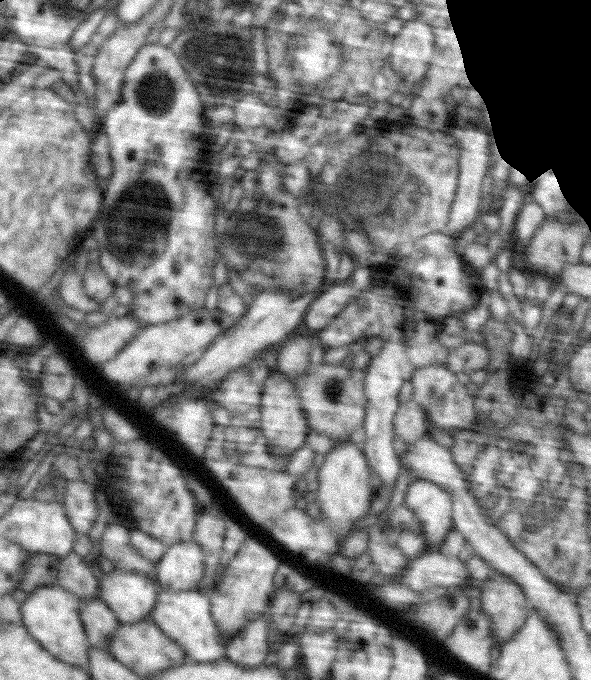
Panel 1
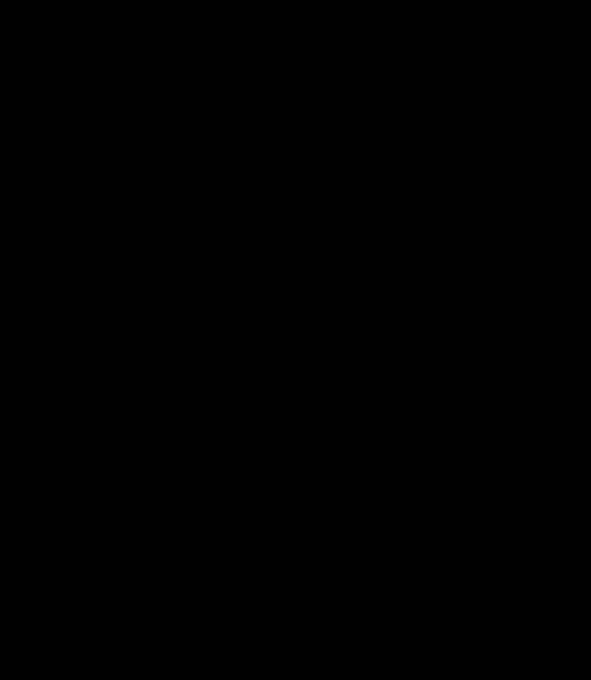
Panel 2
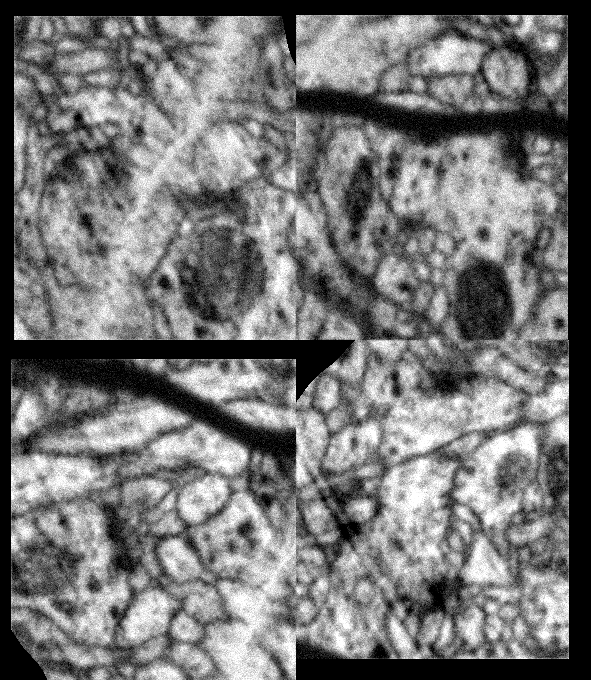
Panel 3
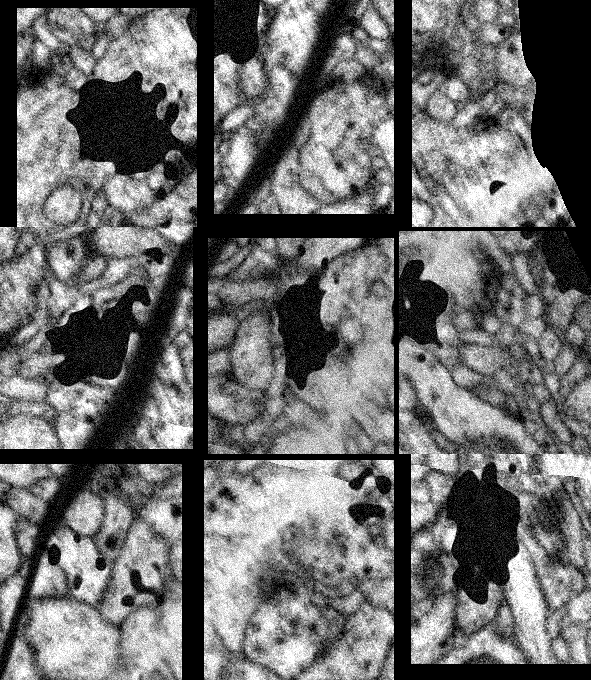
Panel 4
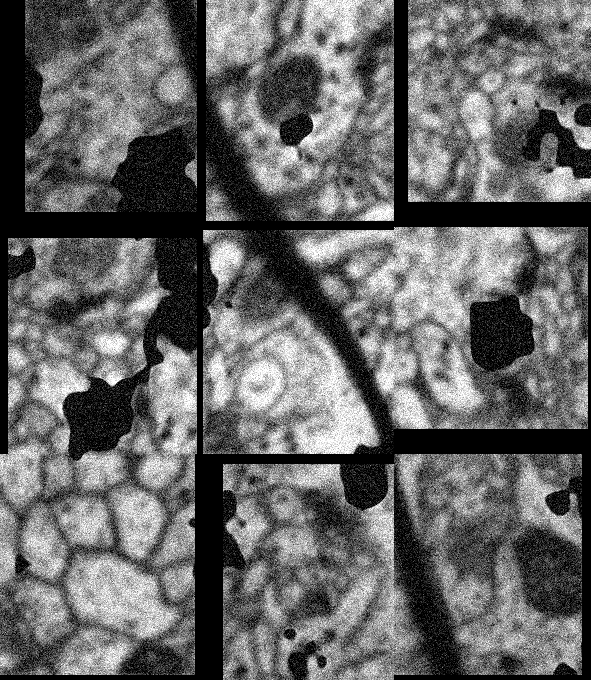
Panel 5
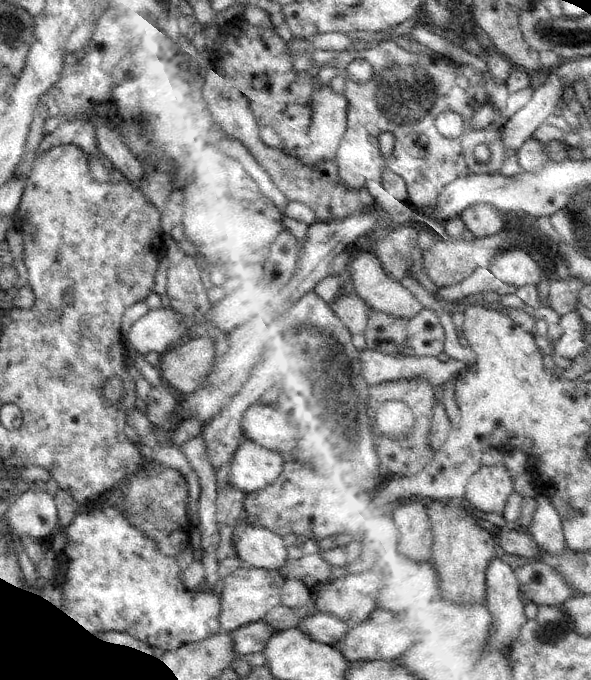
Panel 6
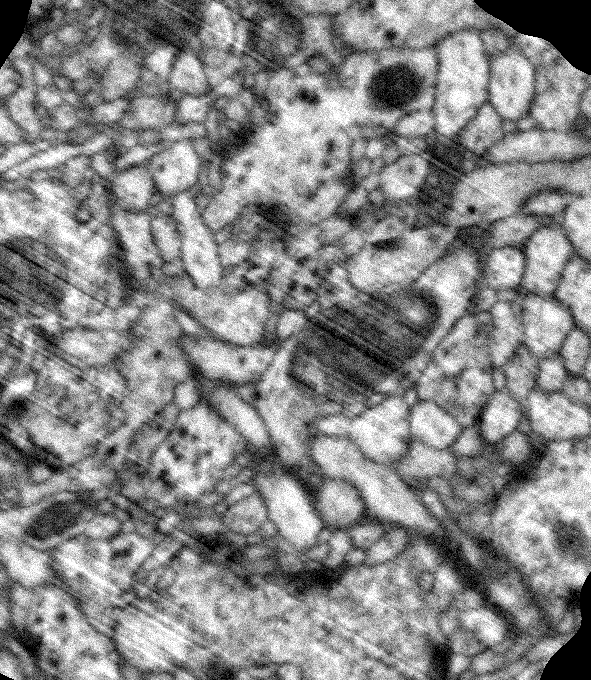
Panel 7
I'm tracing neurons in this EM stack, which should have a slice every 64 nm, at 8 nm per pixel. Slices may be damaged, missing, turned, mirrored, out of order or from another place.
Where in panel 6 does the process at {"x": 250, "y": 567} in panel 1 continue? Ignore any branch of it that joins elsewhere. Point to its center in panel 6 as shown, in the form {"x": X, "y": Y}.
{"x": 463, "y": 550}

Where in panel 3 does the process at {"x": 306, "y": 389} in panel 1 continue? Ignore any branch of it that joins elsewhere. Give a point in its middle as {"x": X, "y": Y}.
{"x": 453, "y": 88}

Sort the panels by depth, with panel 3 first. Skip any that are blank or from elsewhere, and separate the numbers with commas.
3, 7, 6, 4, 5, 1

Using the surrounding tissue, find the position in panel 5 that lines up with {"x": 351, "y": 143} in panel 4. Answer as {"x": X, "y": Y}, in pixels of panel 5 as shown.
{"x": 441, "y": 117}

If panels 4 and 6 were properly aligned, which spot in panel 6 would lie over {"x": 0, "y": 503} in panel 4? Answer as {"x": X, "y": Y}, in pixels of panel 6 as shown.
{"x": 283, "y": 633}

